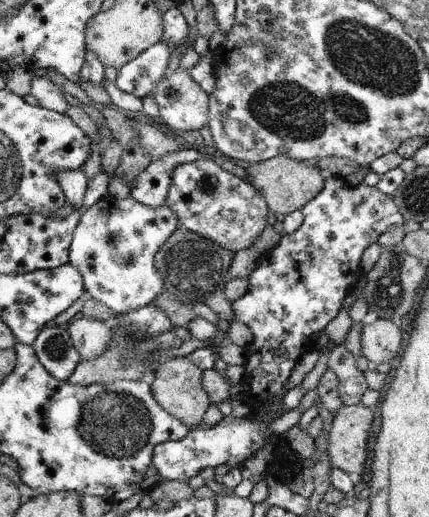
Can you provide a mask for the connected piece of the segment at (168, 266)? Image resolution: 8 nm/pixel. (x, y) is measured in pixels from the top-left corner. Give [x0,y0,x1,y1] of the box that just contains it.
[154,228,235,321]

